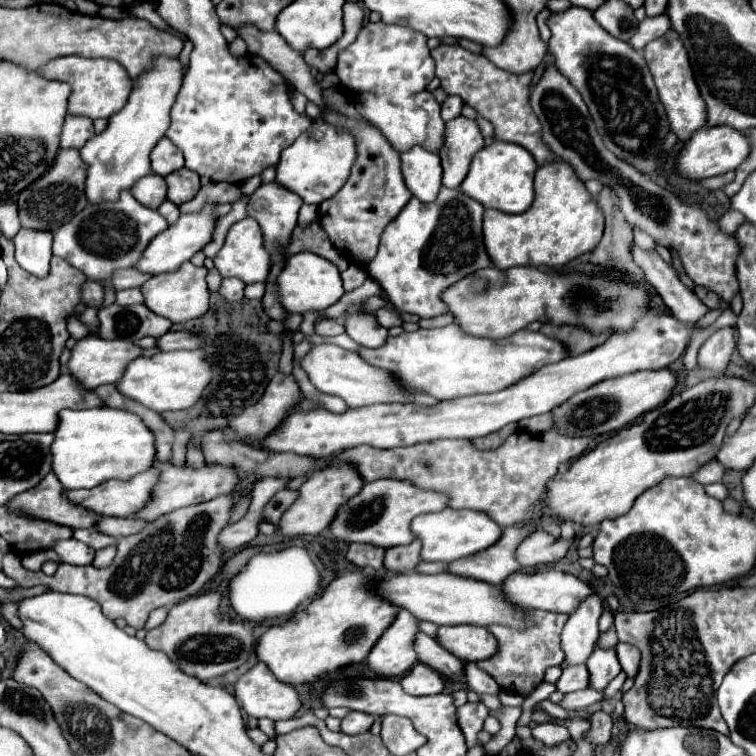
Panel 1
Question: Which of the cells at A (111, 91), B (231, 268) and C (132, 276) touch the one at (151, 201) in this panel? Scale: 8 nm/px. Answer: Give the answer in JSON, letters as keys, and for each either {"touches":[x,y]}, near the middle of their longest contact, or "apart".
{"A":"apart","B":"apart","C":"apart"}

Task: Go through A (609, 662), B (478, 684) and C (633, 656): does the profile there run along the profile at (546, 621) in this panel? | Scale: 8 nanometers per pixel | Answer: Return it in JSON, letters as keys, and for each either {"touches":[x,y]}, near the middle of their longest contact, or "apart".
{"A":"apart","B":{"touches":[489,674]},"C":"apart"}

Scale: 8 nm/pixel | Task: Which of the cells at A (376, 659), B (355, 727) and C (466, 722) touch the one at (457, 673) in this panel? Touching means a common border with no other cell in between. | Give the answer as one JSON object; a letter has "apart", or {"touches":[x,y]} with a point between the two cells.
{"A":{"touches":[415,649]},"B":"apart","C":"apart"}

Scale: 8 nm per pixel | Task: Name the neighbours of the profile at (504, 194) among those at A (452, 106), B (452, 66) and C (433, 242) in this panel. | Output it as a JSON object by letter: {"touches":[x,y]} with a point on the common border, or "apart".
{"A":"apart","B":{"touches":[521,146]},"C":{"touches":[471,197]}}

